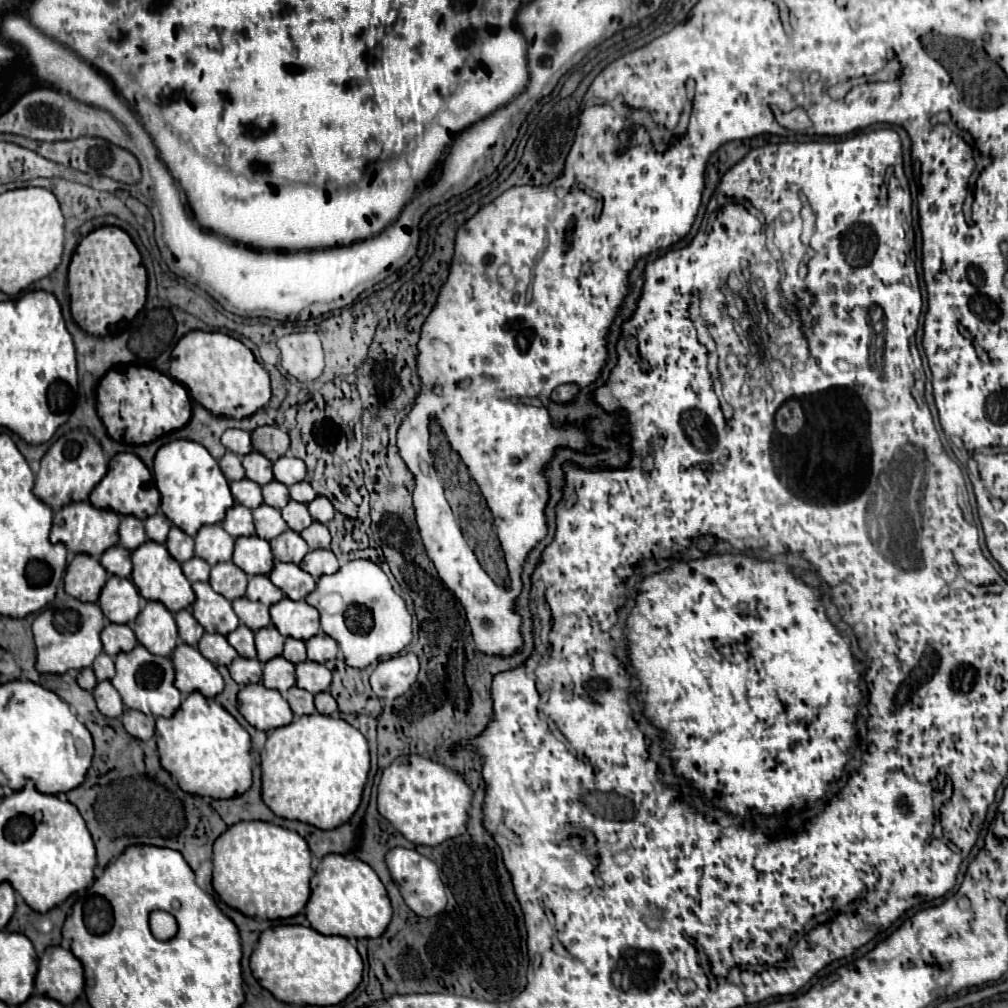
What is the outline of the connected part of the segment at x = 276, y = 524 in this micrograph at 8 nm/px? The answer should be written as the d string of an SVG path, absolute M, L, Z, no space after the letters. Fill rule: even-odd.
M259 505L255 511L253 511L253 523L255 523L255 531L257 531L257 537L263 537L263 539L273 539L277 535L281 535L285 529L287 529L287 523L283 521L281 517L281 511L275 509L275 507L269 507L269 505Z

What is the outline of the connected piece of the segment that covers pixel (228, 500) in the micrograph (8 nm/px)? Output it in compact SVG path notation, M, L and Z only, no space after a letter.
M177 439L159 447L155 455L153 477L161 493L163 515L191 537L203 525L221 523L227 509L235 505L235 499L229 491L229 483L221 473L217 461L207 453L207 449L203 449L203 445L195 441Z

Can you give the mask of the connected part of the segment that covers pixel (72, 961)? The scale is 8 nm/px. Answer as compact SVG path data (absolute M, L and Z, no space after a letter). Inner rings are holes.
M47 947L39 959L35 991L61 1005L73 1005L83 993L83 967L79 959L65 947Z

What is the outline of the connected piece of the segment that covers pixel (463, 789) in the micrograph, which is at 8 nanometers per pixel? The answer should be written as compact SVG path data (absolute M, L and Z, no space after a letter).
M421 755L397 757L381 777L378 785L379 813L411 843L437 847L453 835L463 835L469 821L473 789L465 773L453 771Z

